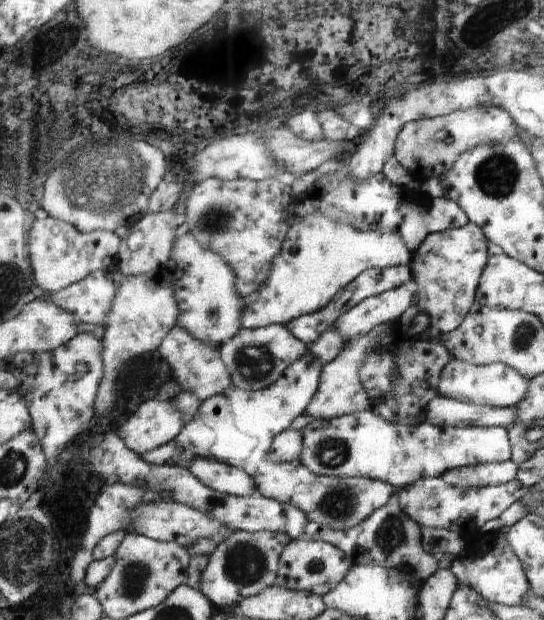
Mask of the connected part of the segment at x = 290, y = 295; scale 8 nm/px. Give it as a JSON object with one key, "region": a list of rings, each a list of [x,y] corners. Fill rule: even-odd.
{"region":[[[318,212],[298,215],[295,220],[288,241],[283,241],[280,257],[276,257],[276,265],[271,265],[272,277],[267,277],[268,285],[264,285],[260,293],[242,298],[241,325],[244,328],[286,325],[297,317],[326,308],[365,269],[409,265],[414,259],[414,253],[394,231],[387,234],[378,230],[360,231]]]}

